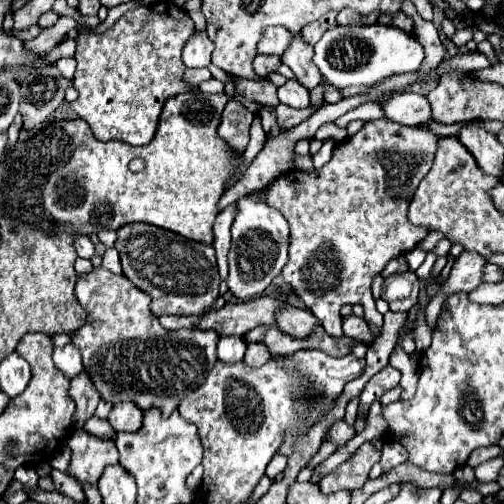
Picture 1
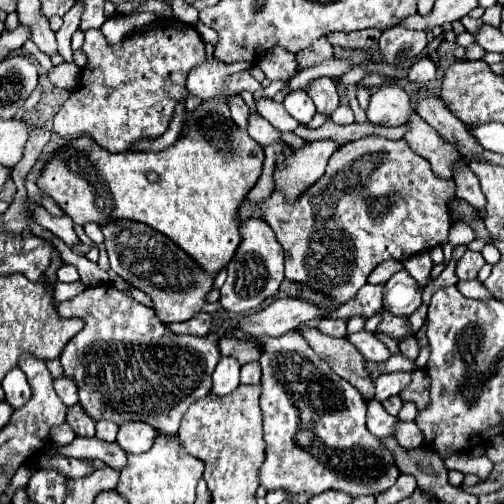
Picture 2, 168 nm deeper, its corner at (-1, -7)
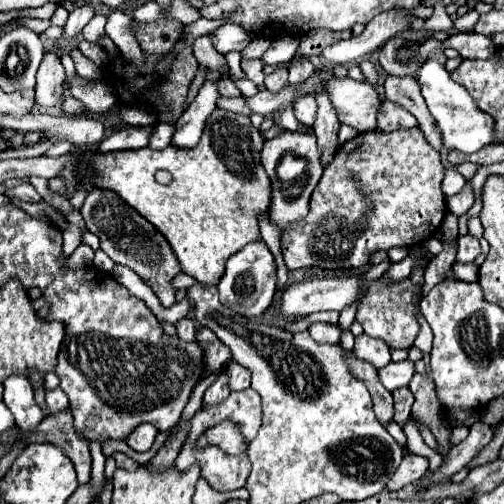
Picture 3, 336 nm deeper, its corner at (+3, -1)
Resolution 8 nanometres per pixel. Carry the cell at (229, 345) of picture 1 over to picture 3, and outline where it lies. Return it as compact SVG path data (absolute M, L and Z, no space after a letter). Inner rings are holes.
M227 370L219 372L217 374L217 380L207 388L205 396L203 396L203 402L205 404L217 404L217 402L223 402L227 396L229 396L229 376L227 376Z

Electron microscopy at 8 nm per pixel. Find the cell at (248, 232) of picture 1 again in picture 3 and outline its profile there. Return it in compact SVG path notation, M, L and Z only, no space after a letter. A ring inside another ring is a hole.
M263 240L251 242L245 248L241 248L237 254L233 254L227 260L225 266L225 274L221 276L217 290L221 294L221 302L225 306L229 306L233 312L251 318L251 316L259 316L261 312L265 312L265 308L271 304L273 294L275 294L275 286L277 286L277 264L273 254L269 252L267 244Z

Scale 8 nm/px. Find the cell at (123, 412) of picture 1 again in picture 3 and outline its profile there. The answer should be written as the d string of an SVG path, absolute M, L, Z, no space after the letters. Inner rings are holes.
M139 424L137 428L133 428L133 432L125 438L127 446L137 450L137 452L143 452L143 450L149 450L153 440L157 436L157 428L153 424Z

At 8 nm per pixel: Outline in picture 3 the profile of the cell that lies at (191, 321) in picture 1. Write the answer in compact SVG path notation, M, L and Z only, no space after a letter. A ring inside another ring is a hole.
M181 318L181 320L175 324L175 328L177 328L177 336L179 336L181 340L189 340L189 342L195 340L197 326L195 326L195 322L193 322L191 318Z

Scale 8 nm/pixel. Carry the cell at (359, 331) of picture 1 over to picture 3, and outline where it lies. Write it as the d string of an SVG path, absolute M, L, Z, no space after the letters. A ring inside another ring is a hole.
M361 334L355 338L355 348L353 352L359 358L365 358L365 362L373 364L375 368L383 368L391 362L391 354L389 354L389 346L379 340L379 338L371 338L367 334Z

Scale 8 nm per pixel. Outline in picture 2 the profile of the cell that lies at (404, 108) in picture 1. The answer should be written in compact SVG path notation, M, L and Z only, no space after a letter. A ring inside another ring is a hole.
M387 84L379 86L367 106L367 120L371 124L381 124L381 126L401 126L407 122L409 114L413 112L411 100L403 88L397 84Z

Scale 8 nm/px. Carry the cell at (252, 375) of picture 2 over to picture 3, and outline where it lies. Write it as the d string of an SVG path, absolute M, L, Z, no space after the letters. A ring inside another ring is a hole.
M231 360L227 370L229 370L229 388L231 390L245 390L245 388L251 386L251 374L245 366Z

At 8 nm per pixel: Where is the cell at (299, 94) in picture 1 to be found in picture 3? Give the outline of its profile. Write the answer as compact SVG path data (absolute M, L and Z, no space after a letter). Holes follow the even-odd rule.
M311 94L297 98L293 102L293 110L295 110L295 118L299 122L303 122L305 126L313 126L313 114L317 112L317 104L315 104L315 98Z

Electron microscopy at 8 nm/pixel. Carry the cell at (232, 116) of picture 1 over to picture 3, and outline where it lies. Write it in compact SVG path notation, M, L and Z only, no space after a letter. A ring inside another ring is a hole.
M229 78L219 80L219 94L221 94L221 98L237 98L237 96L241 96L239 88Z

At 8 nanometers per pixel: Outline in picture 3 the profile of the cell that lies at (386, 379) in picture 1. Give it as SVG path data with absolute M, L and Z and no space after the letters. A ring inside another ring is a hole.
M403 360L403 362L389 362L389 366L379 368L379 380L387 390L395 390L401 386L407 386L409 380L413 378L413 362Z

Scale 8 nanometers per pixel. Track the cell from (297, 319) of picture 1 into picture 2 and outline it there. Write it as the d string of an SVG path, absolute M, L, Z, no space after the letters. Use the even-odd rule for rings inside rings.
M303 328L301 334L317 352L317 356L325 360L341 378L351 382L365 400L375 398L375 384L369 372L365 372L367 360L361 356L361 352L357 352L357 348L353 348L353 344L349 344L347 338L331 338L321 334L317 328Z

